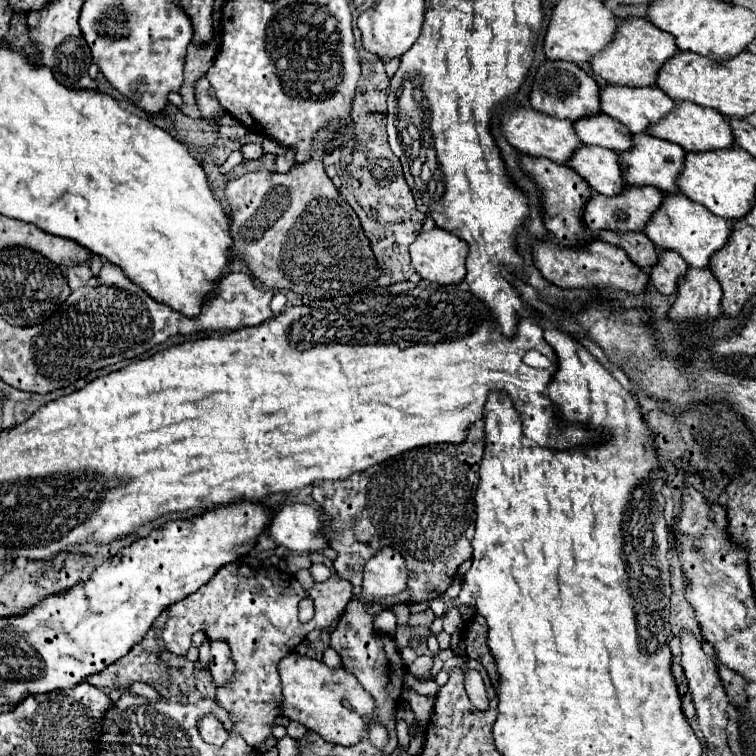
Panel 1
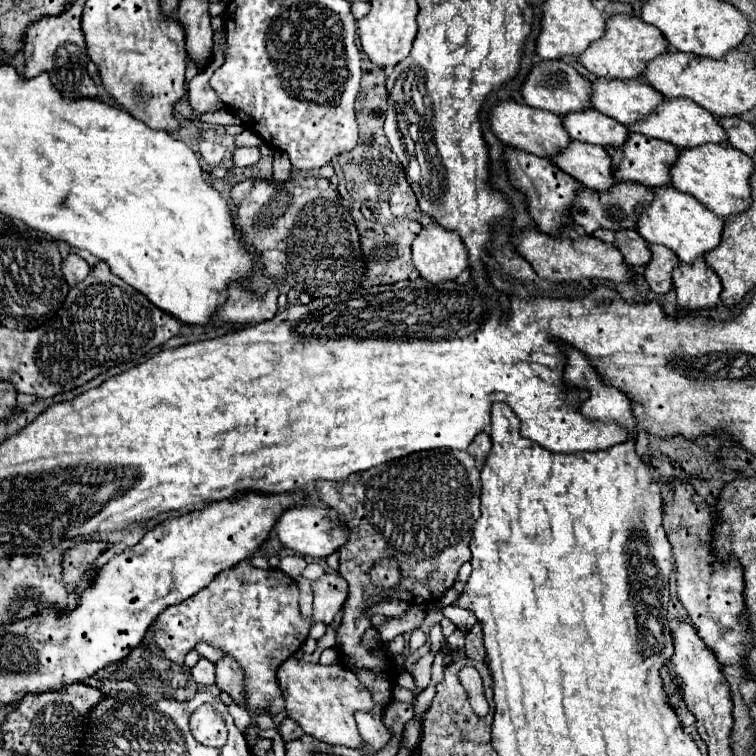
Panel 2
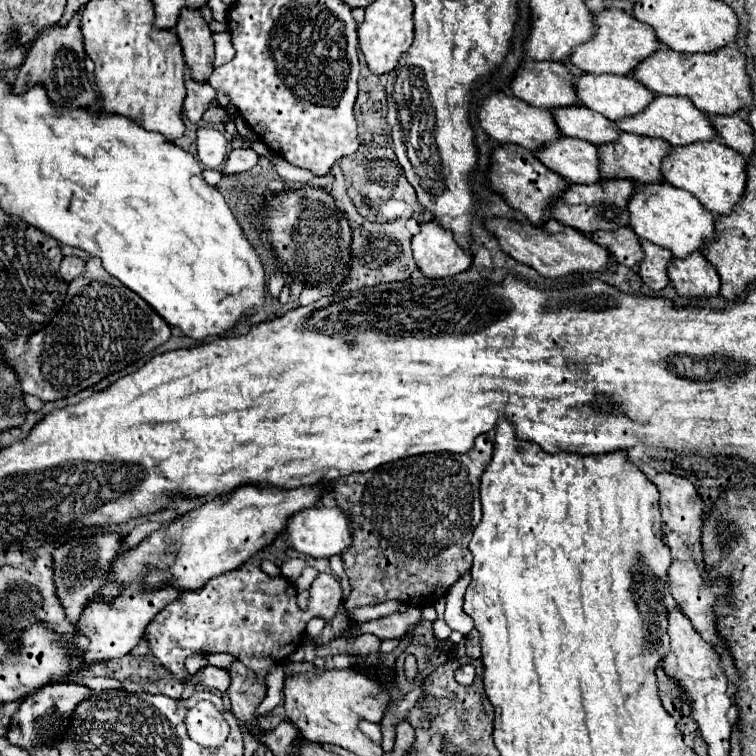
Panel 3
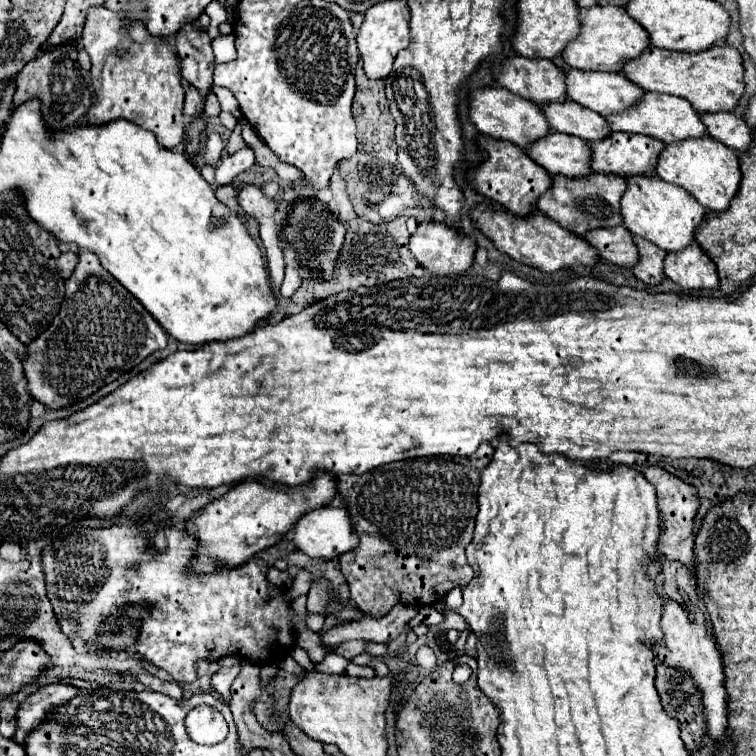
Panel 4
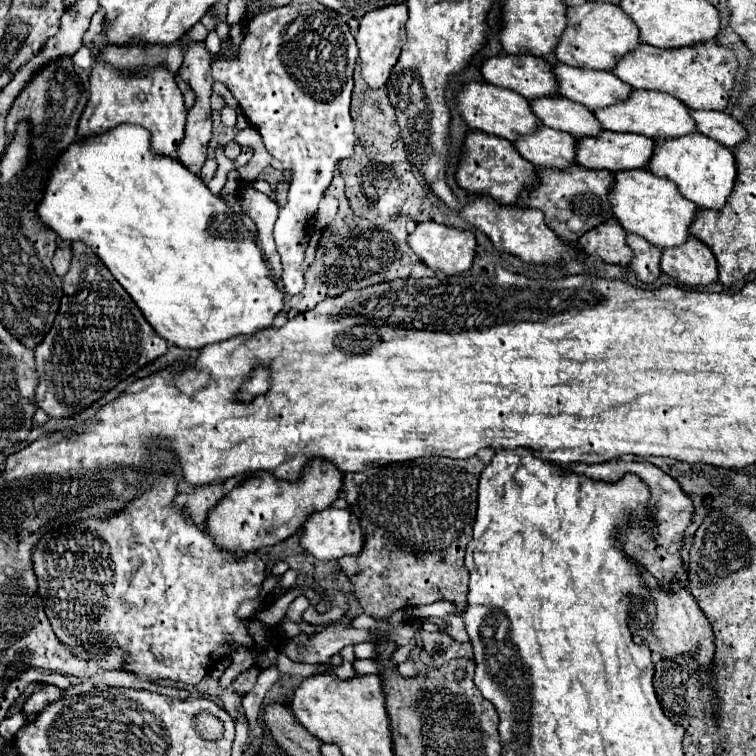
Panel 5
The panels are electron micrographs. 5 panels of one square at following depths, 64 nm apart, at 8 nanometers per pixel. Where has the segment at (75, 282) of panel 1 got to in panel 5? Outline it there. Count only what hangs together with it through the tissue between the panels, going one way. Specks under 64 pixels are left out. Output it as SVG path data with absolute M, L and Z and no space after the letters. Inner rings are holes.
M58 248L52 264L54 264L54 272L58 276L64 276L70 268L70 262L72 262L72 250L70 248Z

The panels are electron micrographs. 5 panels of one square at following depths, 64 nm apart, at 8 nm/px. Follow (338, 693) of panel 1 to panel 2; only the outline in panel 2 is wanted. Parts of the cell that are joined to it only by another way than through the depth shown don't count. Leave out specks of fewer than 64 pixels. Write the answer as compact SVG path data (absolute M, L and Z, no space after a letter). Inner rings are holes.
M288 658L284 660L284 664L280 664L278 668L278 680L280 680L280 688L284 692L284 700L286 700L286 714L288 718L292 718L294 722L300 724L300 728L322 740L322 742L328 742L328 744L342 744L342 746L348 746L348 748L358 748L362 742L360 734L358 734L358 724L354 720L354 712L358 710L372 710L372 694L360 684L360 680L356 680L356 674L340 664L334 664L334 666L322 666L322 664L312 664L312 662L302 662L298 658Z

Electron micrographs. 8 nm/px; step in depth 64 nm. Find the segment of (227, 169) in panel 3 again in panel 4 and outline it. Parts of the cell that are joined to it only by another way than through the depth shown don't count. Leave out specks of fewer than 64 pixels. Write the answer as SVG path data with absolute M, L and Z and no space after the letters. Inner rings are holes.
M244 148L244 150L238 150L238 152L226 156L216 166L216 184L228 184L238 174L250 170L254 166L254 162L256 162L256 156L254 156L254 150L250 150L250 148Z

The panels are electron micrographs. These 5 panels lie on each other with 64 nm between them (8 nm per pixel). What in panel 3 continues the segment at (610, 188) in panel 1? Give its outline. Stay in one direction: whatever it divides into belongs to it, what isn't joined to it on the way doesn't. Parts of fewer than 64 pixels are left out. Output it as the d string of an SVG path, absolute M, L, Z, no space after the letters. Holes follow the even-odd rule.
M562 136L558 144L536 152L536 156L542 164L548 164L548 168L562 172L568 182L596 184L602 180L598 146L590 142Z

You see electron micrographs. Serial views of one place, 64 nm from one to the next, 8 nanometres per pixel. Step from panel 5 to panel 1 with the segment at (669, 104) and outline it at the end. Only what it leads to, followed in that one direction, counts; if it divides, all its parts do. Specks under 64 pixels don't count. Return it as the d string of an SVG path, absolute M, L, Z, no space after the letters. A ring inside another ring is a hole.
M680 102L678 108L674 112L670 112L670 116L660 120L660 124L654 124L648 132L658 136L658 138L664 138L664 140L670 140L670 142L682 146L686 152L726 150L726 148L734 146L734 134L732 134L728 118L724 118L716 110L704 108L704 106L696 106L692 102Z

